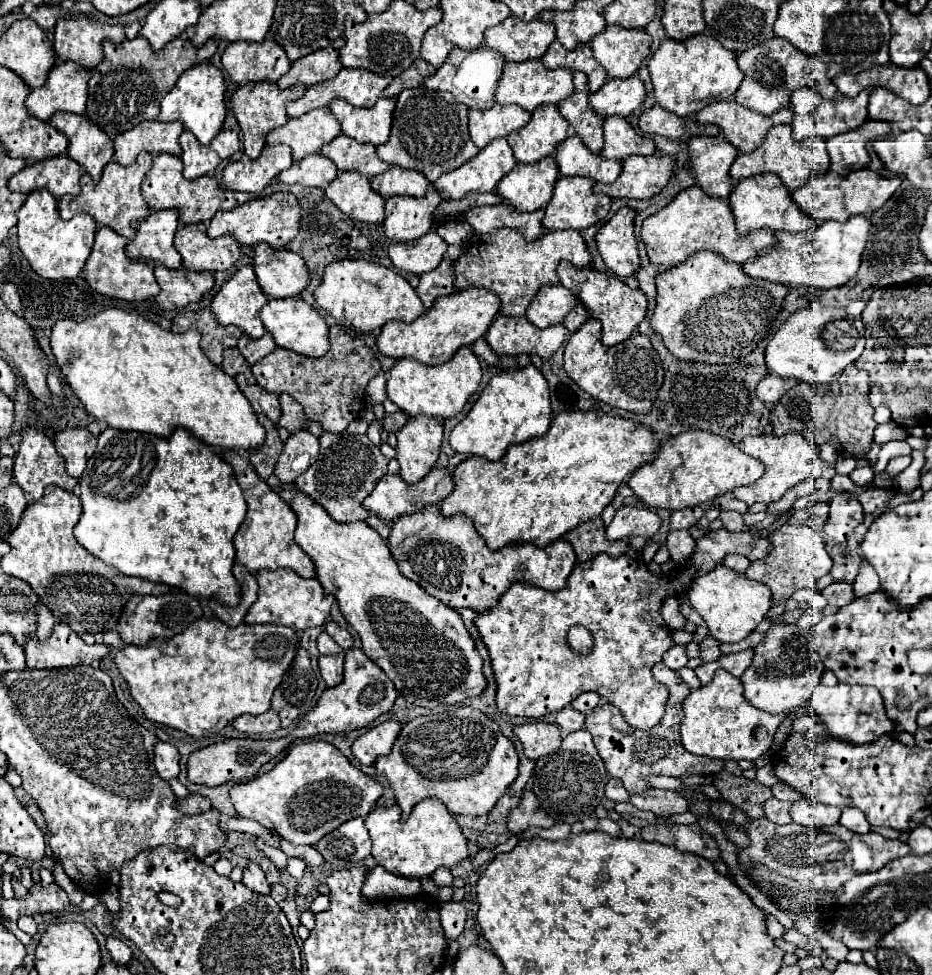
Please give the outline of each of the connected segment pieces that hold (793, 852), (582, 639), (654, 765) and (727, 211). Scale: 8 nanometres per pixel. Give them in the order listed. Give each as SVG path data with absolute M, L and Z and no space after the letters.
M721 800L711 802L711 814L719 824L731 822L731 824L737 824L739 828L745 828L749 846L737 848L737 860L743 868L755 868L757 864L763 864L769 870L777 872L779 876L797 880L811 890L825 890L825 892L835 894L855 874L875 872L875 870L883 868L887 862L891 862L893 858L911 854L907 842L887 840L873 832L853 834L839 824L829 826L829 830L827 828L807 828L807 826L801 826L795 822L791 822L787 826L779 826L779 824L769 822L767 818L753 820L737 806L733 806L729 802L721 802Z
M573 626L569 630L569 646L575 648L575 652L587 652L591 650L591 634L583 626Z
M657 662L653 666L653 676L655 680L659 680L661 684L665 684L669 688L669 704L667 704L667 712L663 716L663 720L653 726L651 730L637 730L633 726L627 726L627 722L623 720L621 712L617 710L617 706L613 704L601 704L597 706L585 720L585 728L591 732L593 742L599 750L599 756L605 762L605 768L609 770L609 774L617 780L623 782L625 790L629 794L643 794L649 790L649 782L645 780L647 776L709 776L709 774L717 774L723 770L723 760L715 760L715 758L707 758L707 756L695 756L689 754L679 740L679 724L683 718L683 700L689 696L689 686L679 678L677 672L669 670L667 666L663 666L663 662Z
M699 186L681 190L671 204L661 208L657 214L649 216L641 226L641 238L645 242L649 262L653 266L659 266L661 270L669 270L673 266L683 264L689 256L693 256L699 250L715 252L729 262L743 264L745 260L757 256L763 248L775 242L773 232L765 228L751 232L749 236L737 234L729 202L723 198L707 196Z

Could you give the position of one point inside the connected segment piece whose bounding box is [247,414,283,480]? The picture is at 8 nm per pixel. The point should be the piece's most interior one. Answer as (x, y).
(263, 458)

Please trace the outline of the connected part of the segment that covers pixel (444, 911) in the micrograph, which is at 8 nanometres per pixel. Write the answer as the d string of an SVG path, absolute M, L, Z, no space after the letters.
M445 902L439 906L441 926L449 938L457 938L463 932L467 917L466 909L459 902Z

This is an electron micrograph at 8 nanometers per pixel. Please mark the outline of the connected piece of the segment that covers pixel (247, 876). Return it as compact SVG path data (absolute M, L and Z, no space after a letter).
M249 862L245 868L243 868L243 880L241 880L247 888L255 890L255 892L269 892L269 884L267 884L267 878L265 878L265 872L261 870L261 866L257 862Z

